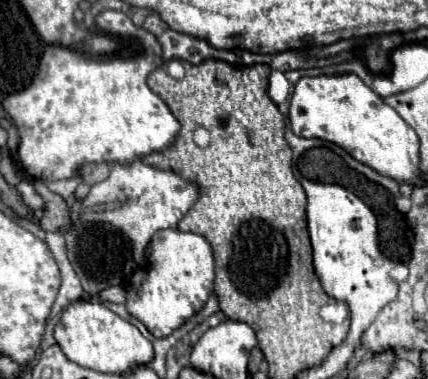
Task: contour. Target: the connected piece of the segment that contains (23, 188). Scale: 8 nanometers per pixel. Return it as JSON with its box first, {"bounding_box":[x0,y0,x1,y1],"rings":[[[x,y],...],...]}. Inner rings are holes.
{"bounding_box":[17,182,45,210],"rings":[[[21,182],[17,186],[19,194],[23,196],[23,202],[31,208],[31,210],[43,210],[45,208],[45,202],[41,200],[41,196],[35,192],[35,188],[29,184],[29,182]]]}

